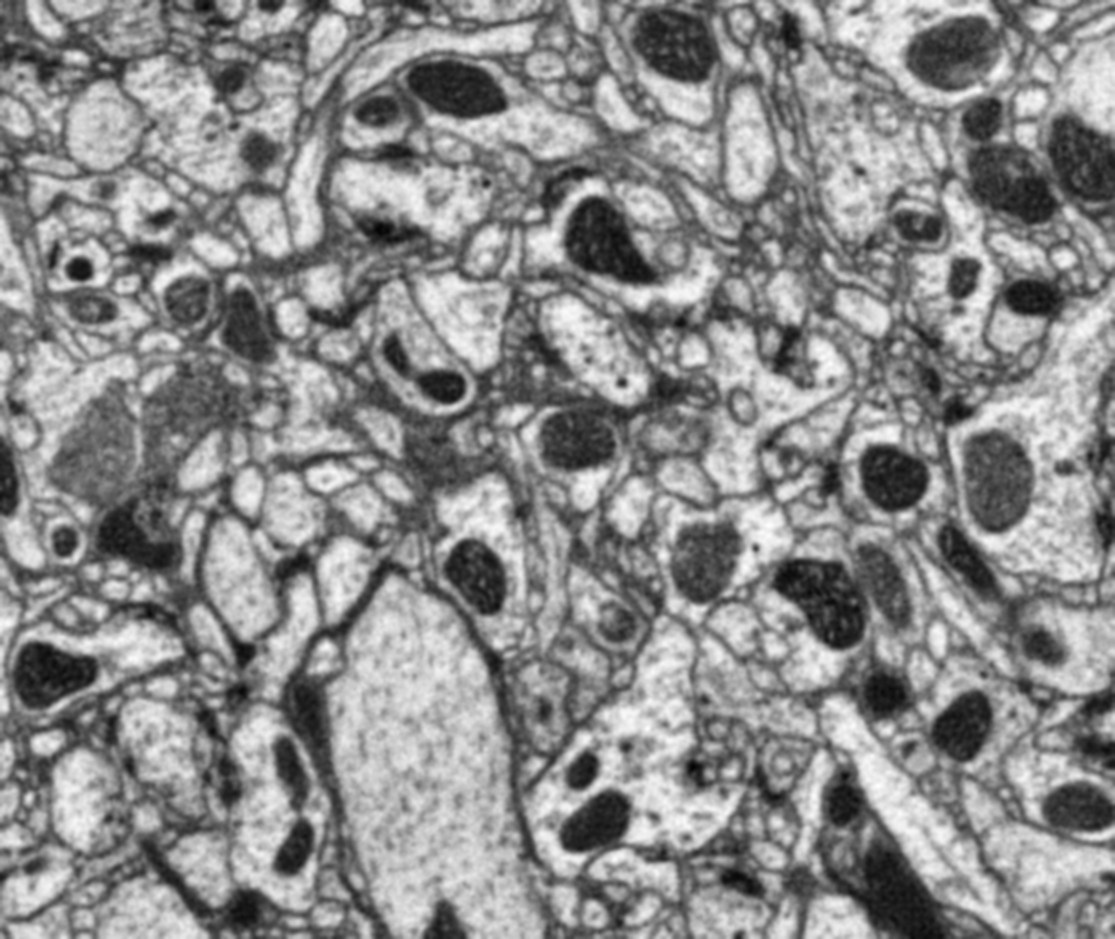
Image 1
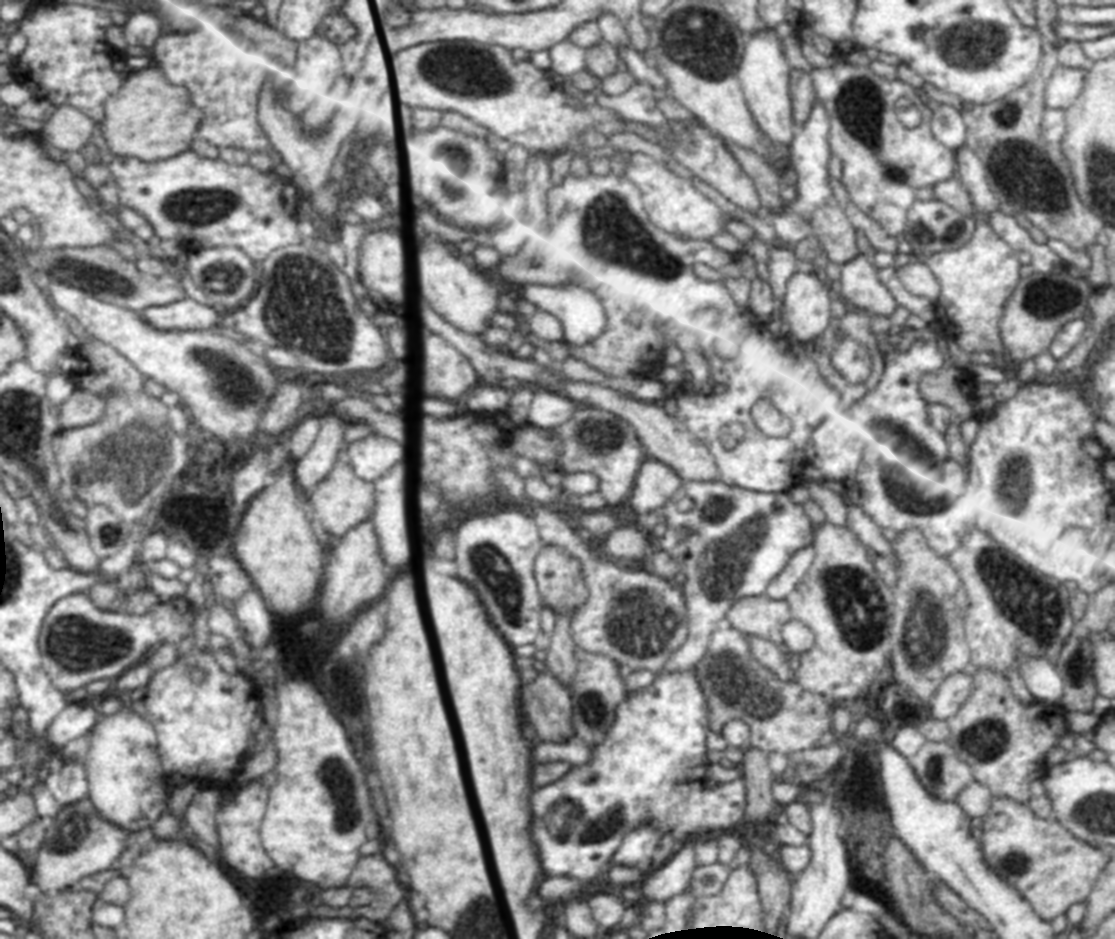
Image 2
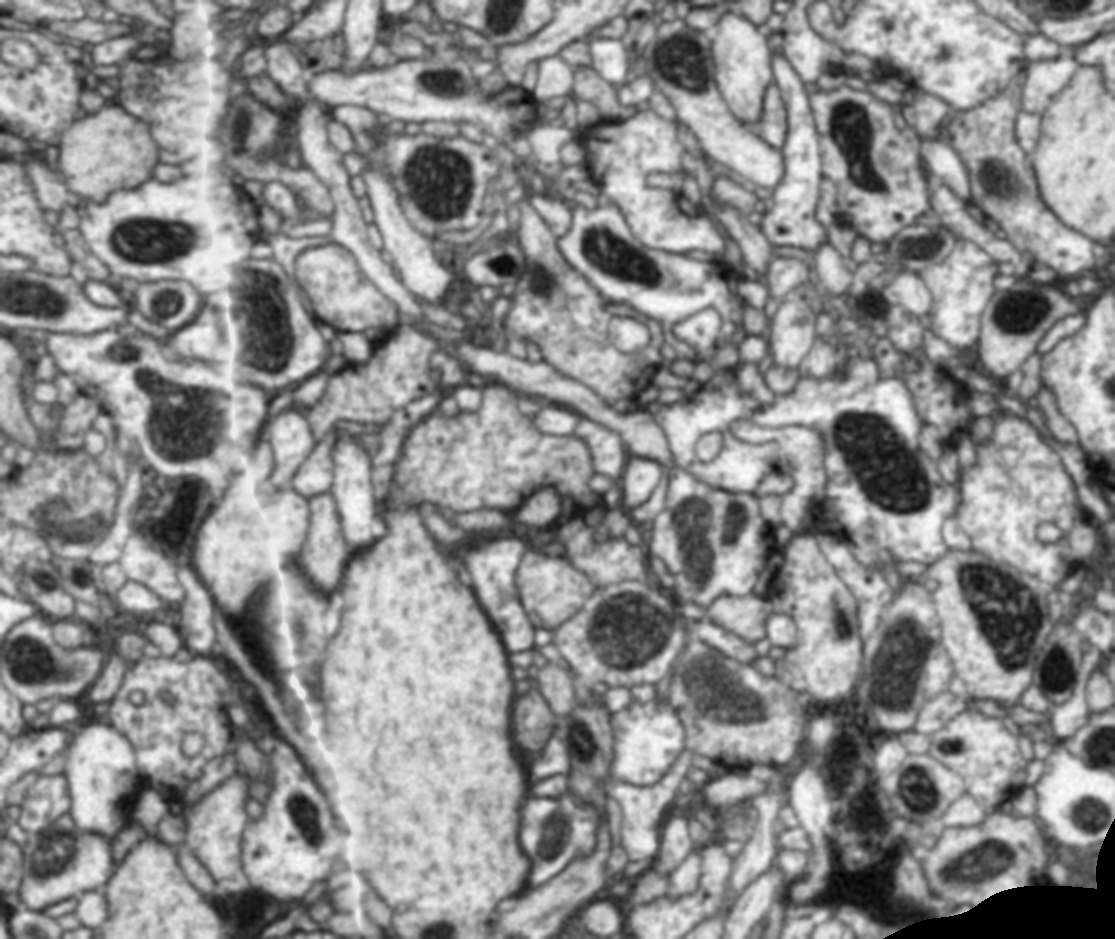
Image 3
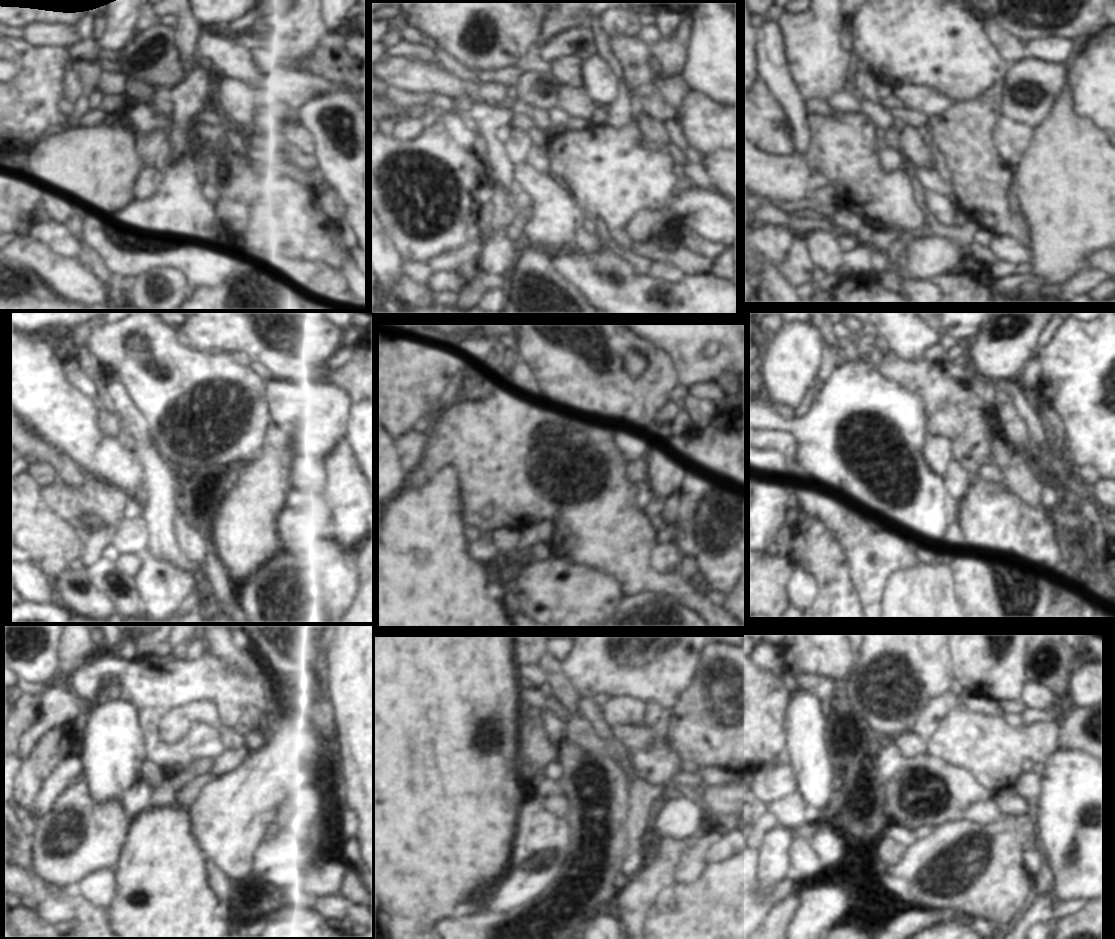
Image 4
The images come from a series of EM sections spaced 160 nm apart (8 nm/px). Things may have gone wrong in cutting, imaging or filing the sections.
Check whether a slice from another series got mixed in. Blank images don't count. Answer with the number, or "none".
none

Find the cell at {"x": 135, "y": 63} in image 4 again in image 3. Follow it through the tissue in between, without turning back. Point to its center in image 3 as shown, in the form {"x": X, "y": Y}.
{"x": 189, "y": 35}

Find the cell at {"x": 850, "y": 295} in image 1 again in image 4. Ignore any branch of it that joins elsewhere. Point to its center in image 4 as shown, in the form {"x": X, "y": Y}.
{"x": 824, "y": 247}

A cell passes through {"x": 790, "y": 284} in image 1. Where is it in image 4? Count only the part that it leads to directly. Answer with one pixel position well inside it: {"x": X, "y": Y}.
{"x": 790, "y": 365}

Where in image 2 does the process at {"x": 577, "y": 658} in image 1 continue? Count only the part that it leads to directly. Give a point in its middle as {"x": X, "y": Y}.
{"x": 598, "y": 691}

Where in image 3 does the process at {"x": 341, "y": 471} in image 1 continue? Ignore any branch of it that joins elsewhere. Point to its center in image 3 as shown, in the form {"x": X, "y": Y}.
{"x": 316, "y": 475}

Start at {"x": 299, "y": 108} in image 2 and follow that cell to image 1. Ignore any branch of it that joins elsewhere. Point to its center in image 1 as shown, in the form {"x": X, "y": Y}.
{"x": 236, "y": 80}

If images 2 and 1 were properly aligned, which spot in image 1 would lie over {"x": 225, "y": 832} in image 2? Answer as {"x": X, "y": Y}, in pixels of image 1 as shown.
{"x": 193, "y": 851}

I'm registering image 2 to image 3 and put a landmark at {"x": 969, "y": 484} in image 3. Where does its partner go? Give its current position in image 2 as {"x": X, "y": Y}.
{"x": 985, "y": 480}

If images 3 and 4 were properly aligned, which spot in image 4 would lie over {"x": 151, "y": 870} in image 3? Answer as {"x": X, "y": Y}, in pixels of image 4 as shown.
{"x": 151, "y": 860}

